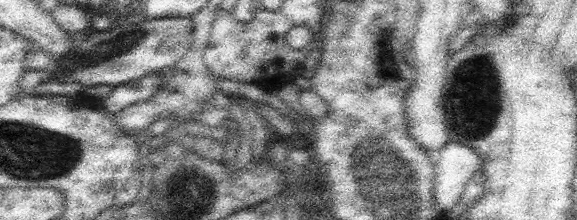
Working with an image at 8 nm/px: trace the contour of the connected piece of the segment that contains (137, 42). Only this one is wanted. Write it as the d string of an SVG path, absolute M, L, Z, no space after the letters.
M153 18L135 24L119 22L117 26L103 28L103 32L89 30L89 38L83 44L75 42L73 52L69 52L59 64L51 62L47 72L53 80L59 78L85 86L121 86L131 80L141 80L147 74L161 72L161 68L173 68L187 54L193 38L193 18Z

